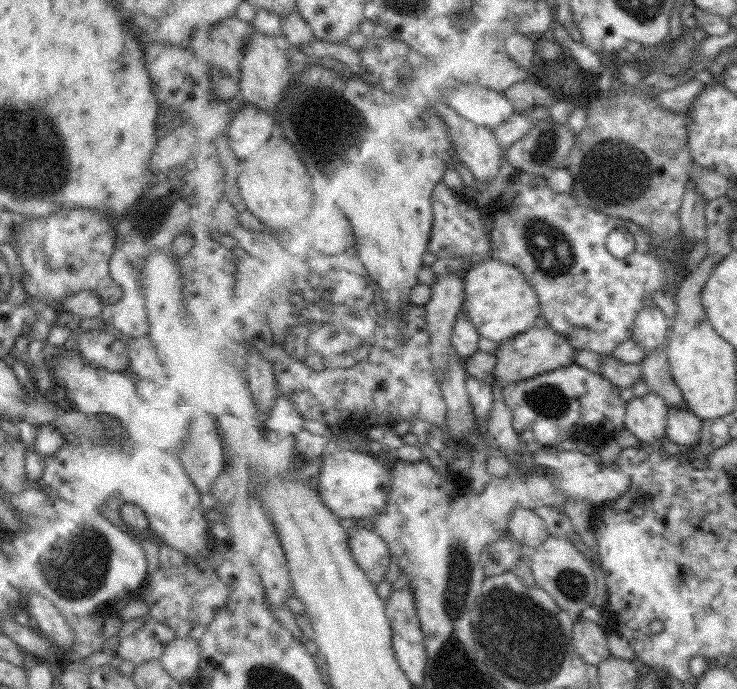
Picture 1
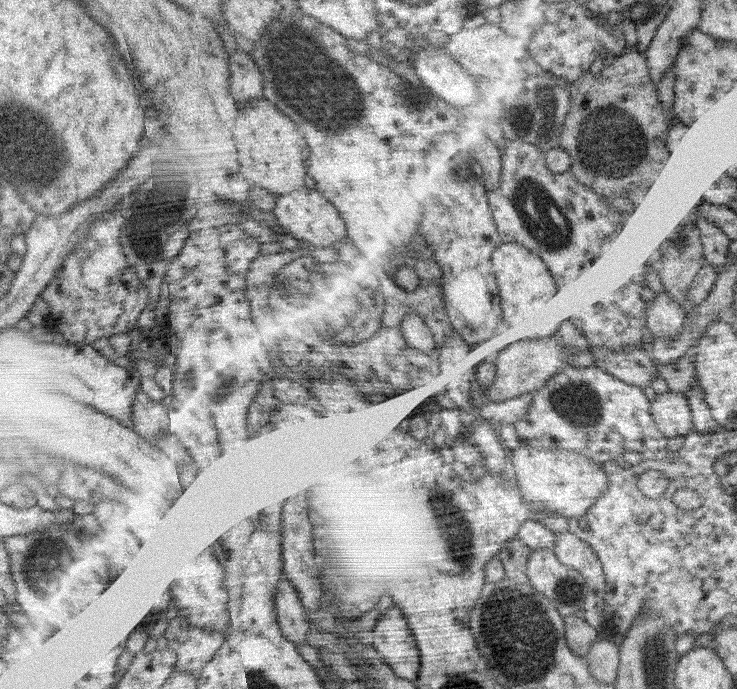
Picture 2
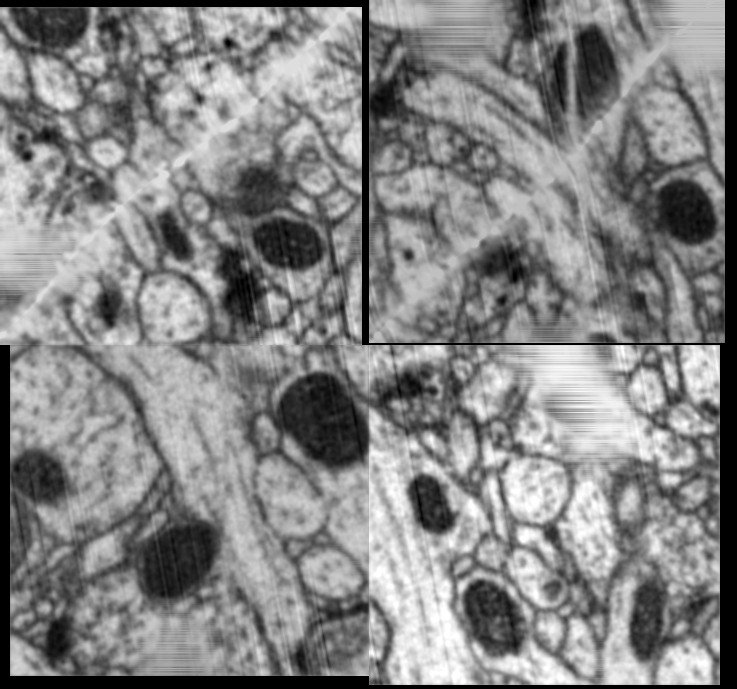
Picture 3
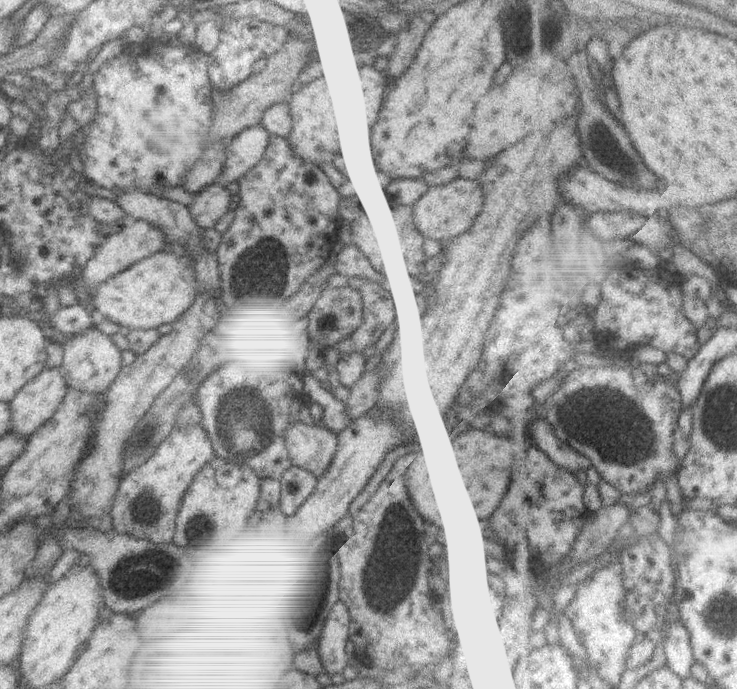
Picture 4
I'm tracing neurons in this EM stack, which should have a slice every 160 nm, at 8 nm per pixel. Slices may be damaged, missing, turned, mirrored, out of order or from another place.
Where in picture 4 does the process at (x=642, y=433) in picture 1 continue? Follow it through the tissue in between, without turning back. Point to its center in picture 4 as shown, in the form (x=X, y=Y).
(x=89, y=362)

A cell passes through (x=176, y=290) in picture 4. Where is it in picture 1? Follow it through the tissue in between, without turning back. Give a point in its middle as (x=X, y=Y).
(x=498, y=298)

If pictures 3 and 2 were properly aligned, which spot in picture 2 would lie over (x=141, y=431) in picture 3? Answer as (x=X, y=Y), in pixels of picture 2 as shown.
(x=118, y=87)

